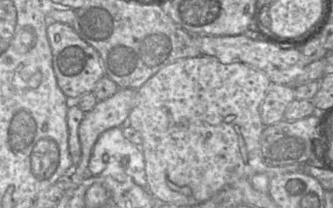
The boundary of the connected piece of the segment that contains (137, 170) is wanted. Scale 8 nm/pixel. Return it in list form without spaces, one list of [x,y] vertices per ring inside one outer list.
[[[113,127],[103,132],[97,139],[88,164],[88,175],[100,175],[102,173],[111,174],[116,177],[118,174],[121,176],[129,176],[137,185],[147,188],[147,180],[145,173],[144,155],[140,146],[135,145],[126,139],[123,135],[122,127]]]

